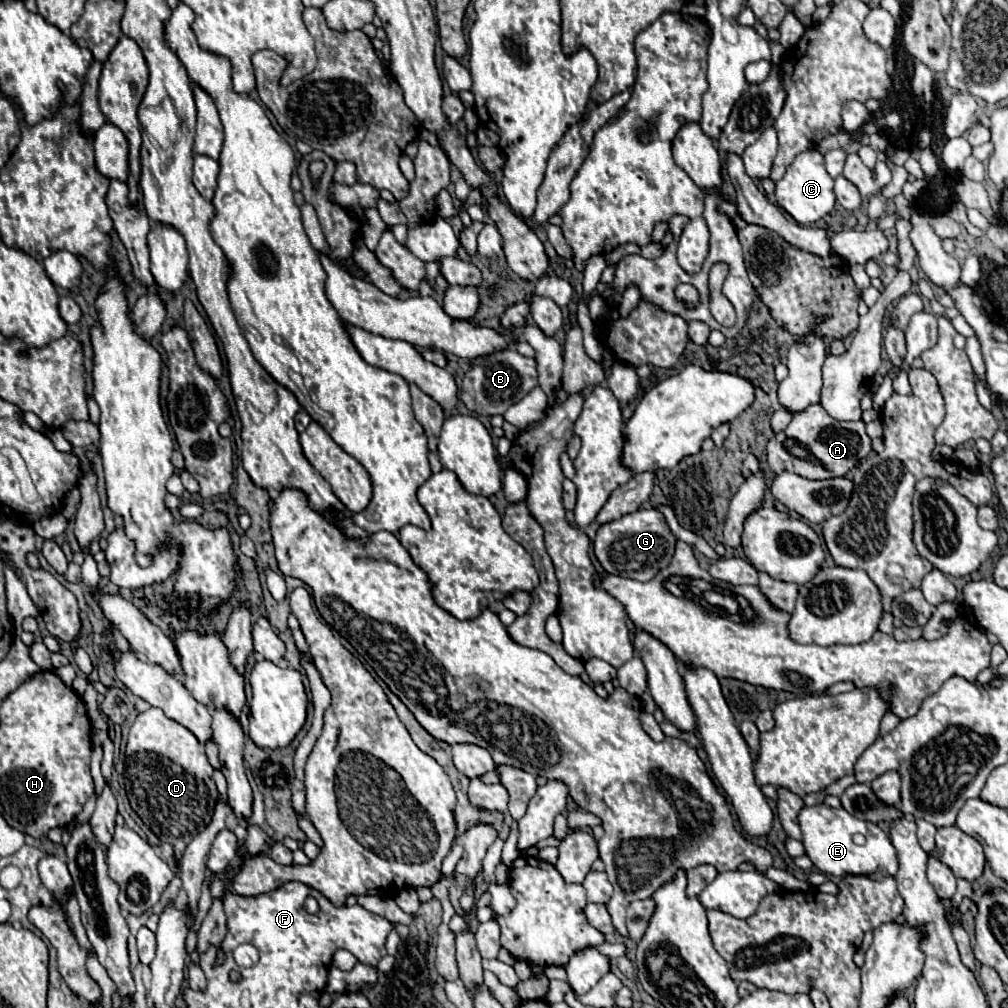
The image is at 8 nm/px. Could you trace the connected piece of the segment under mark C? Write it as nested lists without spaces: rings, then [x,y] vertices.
[[[810,149],[794,159],[794,163],[786,169],[784,177],[776,183],[776,201],[800,225],[812,225],[832,211],[832,207],[836,203],[834,179],[826,173],[822,153],[818,153],[816,149]]]

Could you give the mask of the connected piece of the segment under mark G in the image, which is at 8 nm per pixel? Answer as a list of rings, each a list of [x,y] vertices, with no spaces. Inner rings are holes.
[[[638,509],[616,521],[600,525],[592,549],[606,573],[638,581],[650,581],[658,571],[670,565],[674,555],[674,545],[676,537],[668,529],[664,515],[656,509]]]

